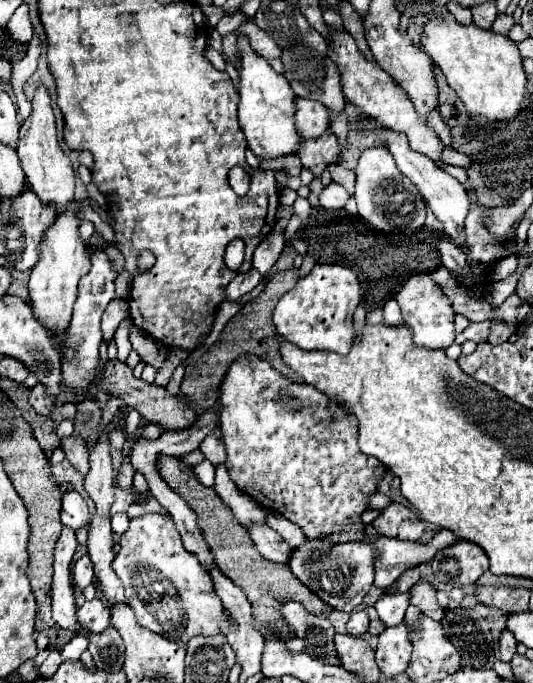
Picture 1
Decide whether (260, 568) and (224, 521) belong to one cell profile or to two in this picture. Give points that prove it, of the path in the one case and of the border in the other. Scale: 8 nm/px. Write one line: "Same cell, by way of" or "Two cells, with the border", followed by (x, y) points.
Same cell, by way of (253, 566)

